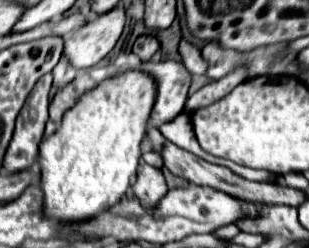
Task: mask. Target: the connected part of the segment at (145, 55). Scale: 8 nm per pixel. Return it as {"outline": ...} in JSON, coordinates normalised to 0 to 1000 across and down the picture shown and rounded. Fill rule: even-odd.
{"outline":[[[453,145],[440,169],[434,169],[434,194],[427,210],[440,226],[453,226],[460,250],[479,250],[505,210],[518,210],[518,177],[498,145]]]}

